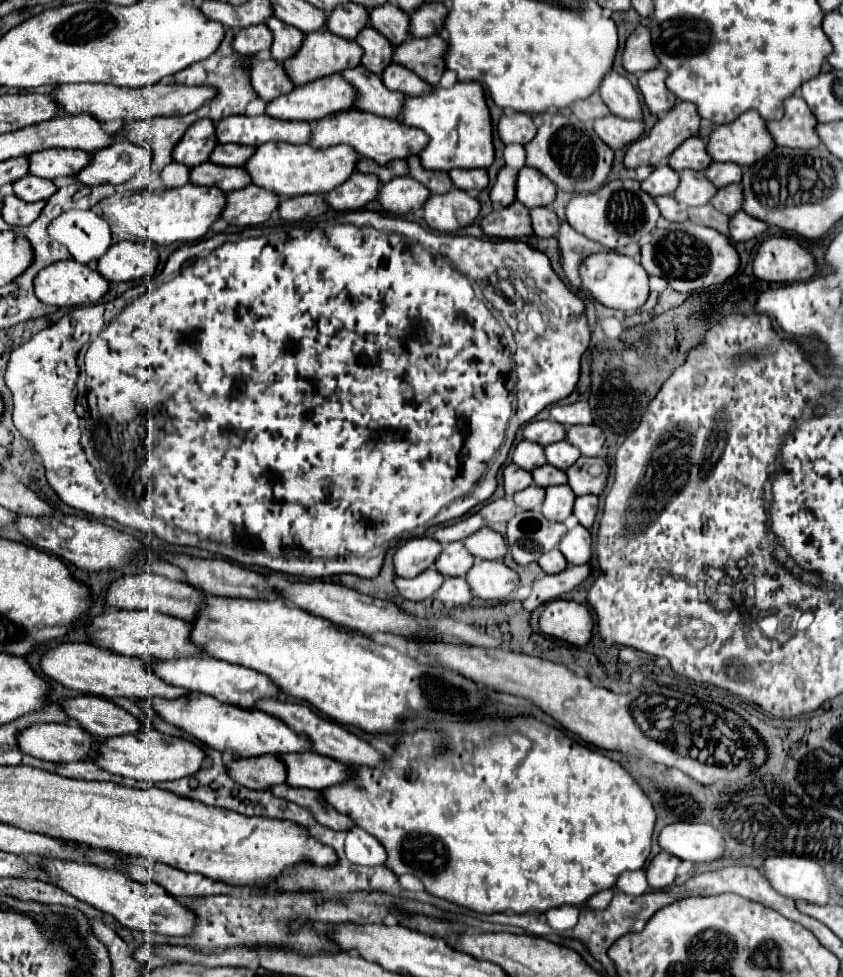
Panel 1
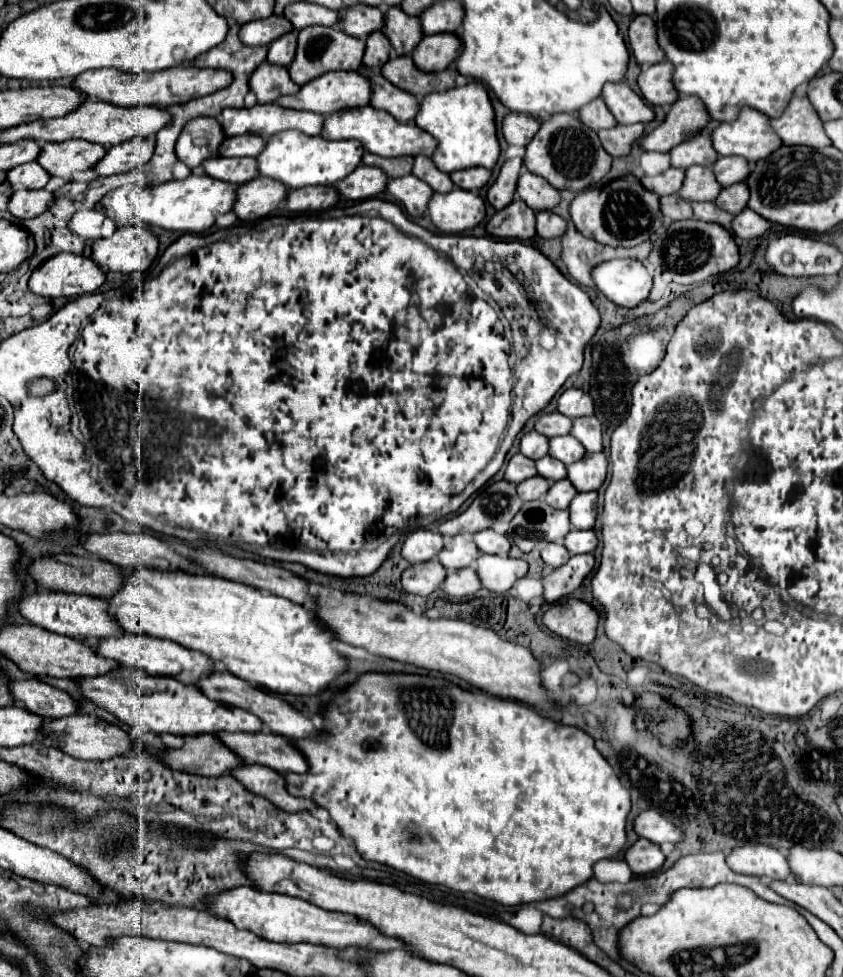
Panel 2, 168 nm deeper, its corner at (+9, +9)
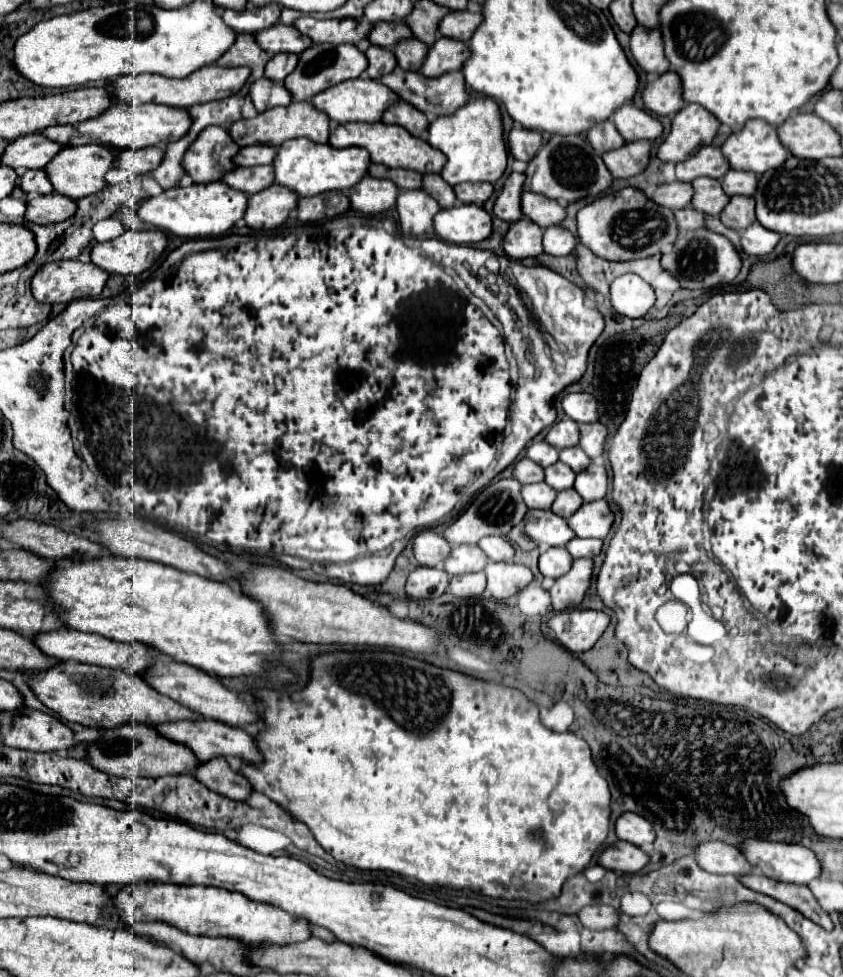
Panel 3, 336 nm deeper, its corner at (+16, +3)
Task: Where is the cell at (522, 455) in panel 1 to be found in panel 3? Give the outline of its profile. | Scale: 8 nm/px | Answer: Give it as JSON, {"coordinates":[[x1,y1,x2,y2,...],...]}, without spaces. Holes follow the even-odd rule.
{"coordinates":[[534,442,534,444,530,444,528,446,528,450,526,450,526,456,530,458,530,460,534,460,536,464,540,464,540,466,552,466,552,464,556,464,558,462,558,450,554,448,554,446,550,446,548,442]]}

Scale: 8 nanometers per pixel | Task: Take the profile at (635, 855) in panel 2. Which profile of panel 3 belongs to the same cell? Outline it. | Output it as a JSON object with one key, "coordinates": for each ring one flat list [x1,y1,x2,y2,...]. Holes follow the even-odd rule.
{"coordinates":[[618,840,598,856,598,864,604,866,606,870,632,874,632,872,640,872,648,864,648,854,644,854,638,846,632,846,630,842]]}

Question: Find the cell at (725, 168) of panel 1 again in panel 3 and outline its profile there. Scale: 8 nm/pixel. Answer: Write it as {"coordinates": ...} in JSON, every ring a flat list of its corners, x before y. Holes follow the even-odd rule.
{"coordinates":[[730,170,720,180,720,184,726,190,726,194,730,194,730,196,736,196,736,194,752,196,756,192,756,186,758,186,758,176,754,172,736,172,736,170]]}

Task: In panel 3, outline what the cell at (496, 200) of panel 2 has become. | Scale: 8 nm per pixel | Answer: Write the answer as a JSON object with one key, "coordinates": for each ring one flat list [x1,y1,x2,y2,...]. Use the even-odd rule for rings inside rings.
{"coordinates":[[512,172,502,188,502,192,496,198,494,204,494,214,504,220,504,222,516,222,522,218,520,210,520,196,522,196,522,184,524,184,524,174]]}

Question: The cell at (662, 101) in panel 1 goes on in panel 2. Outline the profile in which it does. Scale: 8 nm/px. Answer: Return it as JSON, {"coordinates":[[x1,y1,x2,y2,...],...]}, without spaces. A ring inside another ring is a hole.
{"coordinates":[[663,60,657,64,651,64,647,68,641,70,637,84,641,88,643,98,653,104,653,106,669,106,671,102,675,102,679,98,677,90,671,84,671,62]]}

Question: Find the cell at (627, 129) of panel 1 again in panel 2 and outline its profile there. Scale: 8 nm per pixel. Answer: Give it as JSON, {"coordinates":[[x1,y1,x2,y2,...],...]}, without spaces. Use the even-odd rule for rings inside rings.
{"coordinates":[[617,124,613,128,599,130,597,136,611,156,625,156,629,154,631,144,643,136,643,124]]}

